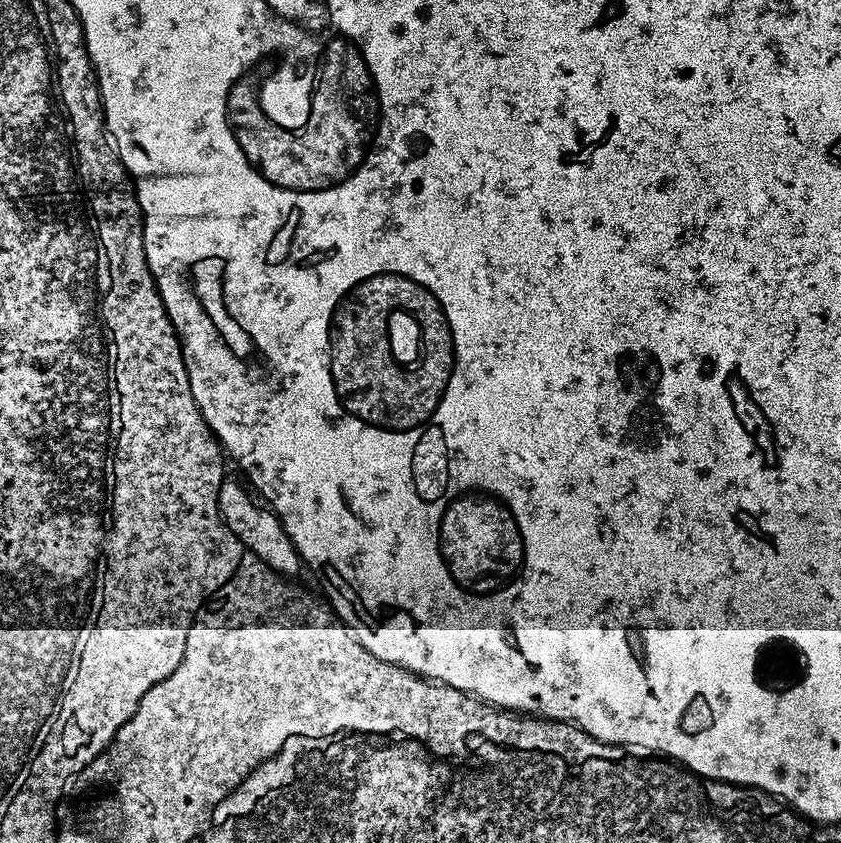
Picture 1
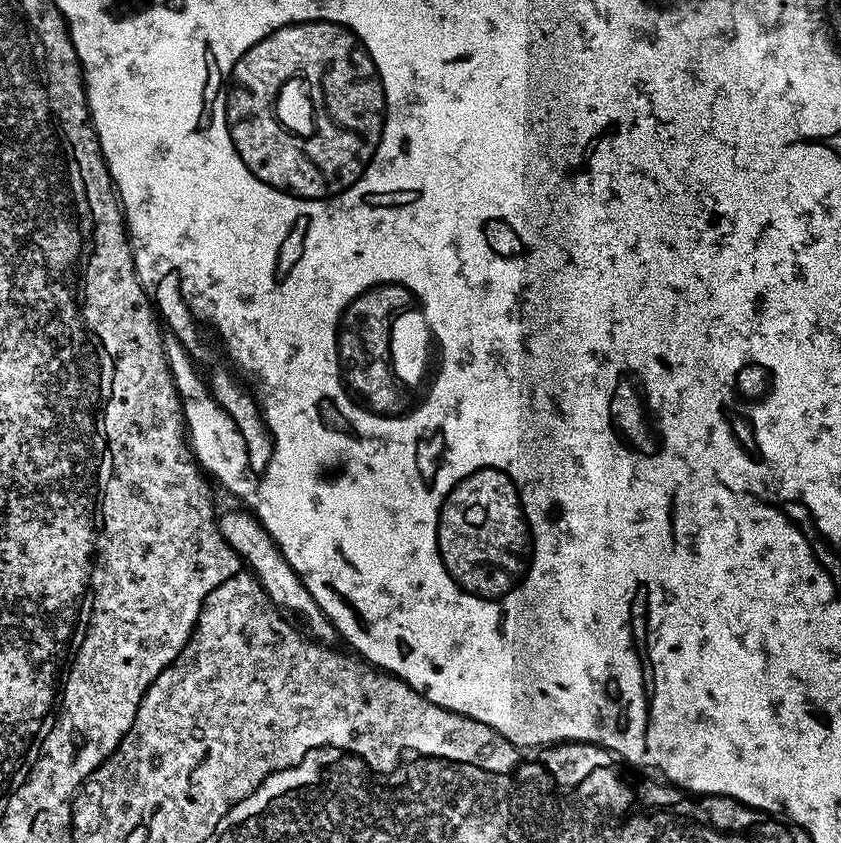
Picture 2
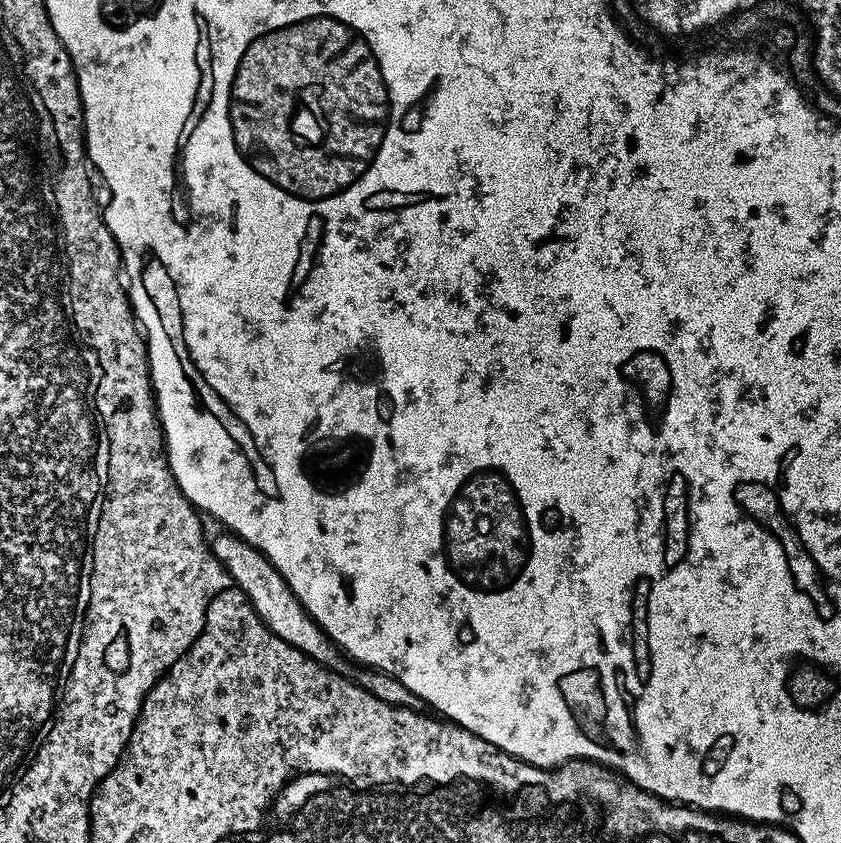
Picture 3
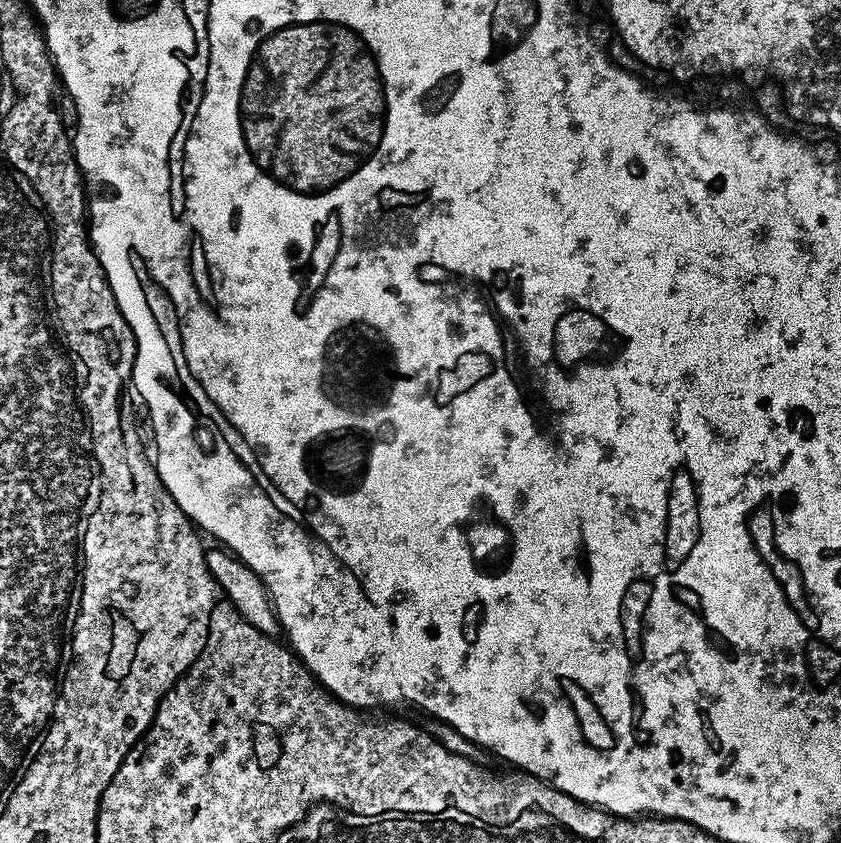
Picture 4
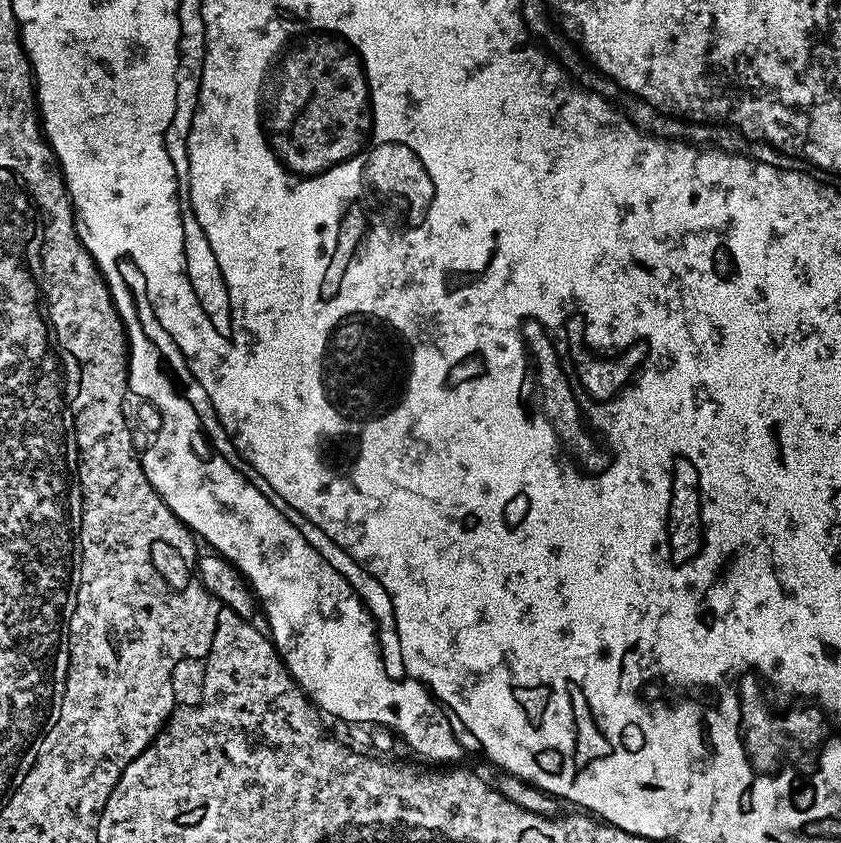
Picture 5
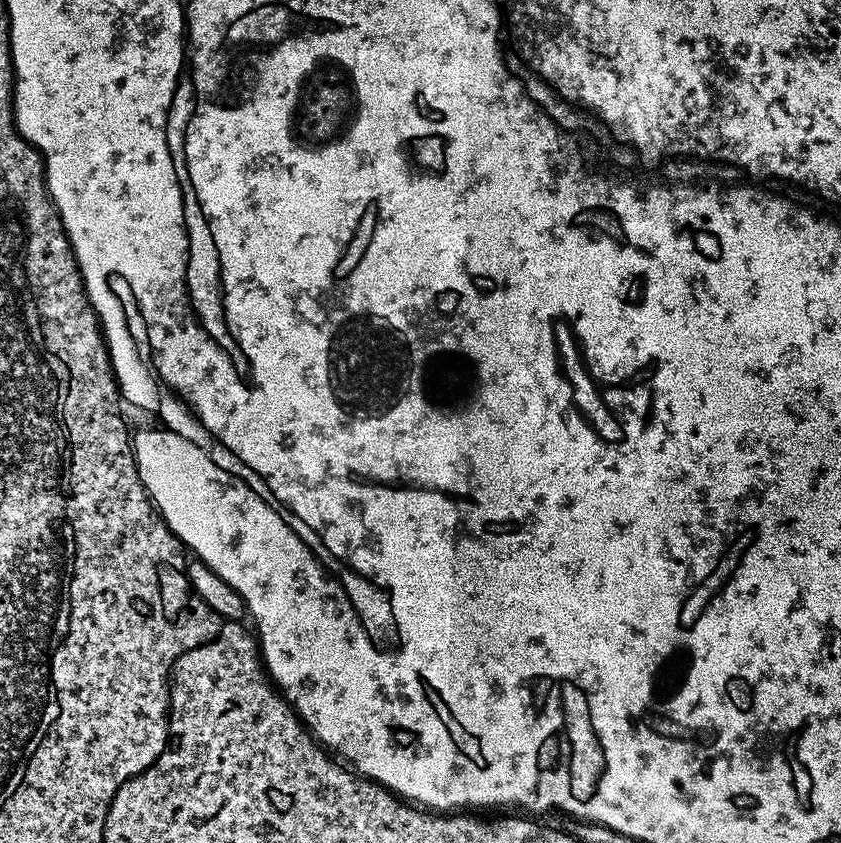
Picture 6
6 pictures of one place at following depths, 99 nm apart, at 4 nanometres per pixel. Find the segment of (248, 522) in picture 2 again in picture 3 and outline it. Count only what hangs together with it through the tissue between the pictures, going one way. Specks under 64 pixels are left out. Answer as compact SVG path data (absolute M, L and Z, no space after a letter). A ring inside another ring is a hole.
M224 530L221 533L221 536L211 537L212 556L218 558L218 562L222 562L222 566L228 571L229 581L239 588L242 594L246 594L246 598L252 609L258 614L258 618L262 618L265 626L274 634L278 634L278 638L282 638L282 642L302 650L309 658L317 660L322 667L328 668L331 672L347 676L370 694L382 698L382 702L390 702L390 706L398 706L415 712L425 711L424 700L418 698L418 694L406 690L406 686L402 686L402 682L398 682L398 678L394 678L389 672L380 672L377 668L361 666L341 652L338 645L333 644L328 639L328 635L316 625L311 614L302 606L302 602L298 602L298 598L290 590L286 578L282 578L282 574L278 574L276 567L257 548L250 546L250 542L246 542L233 532Z

